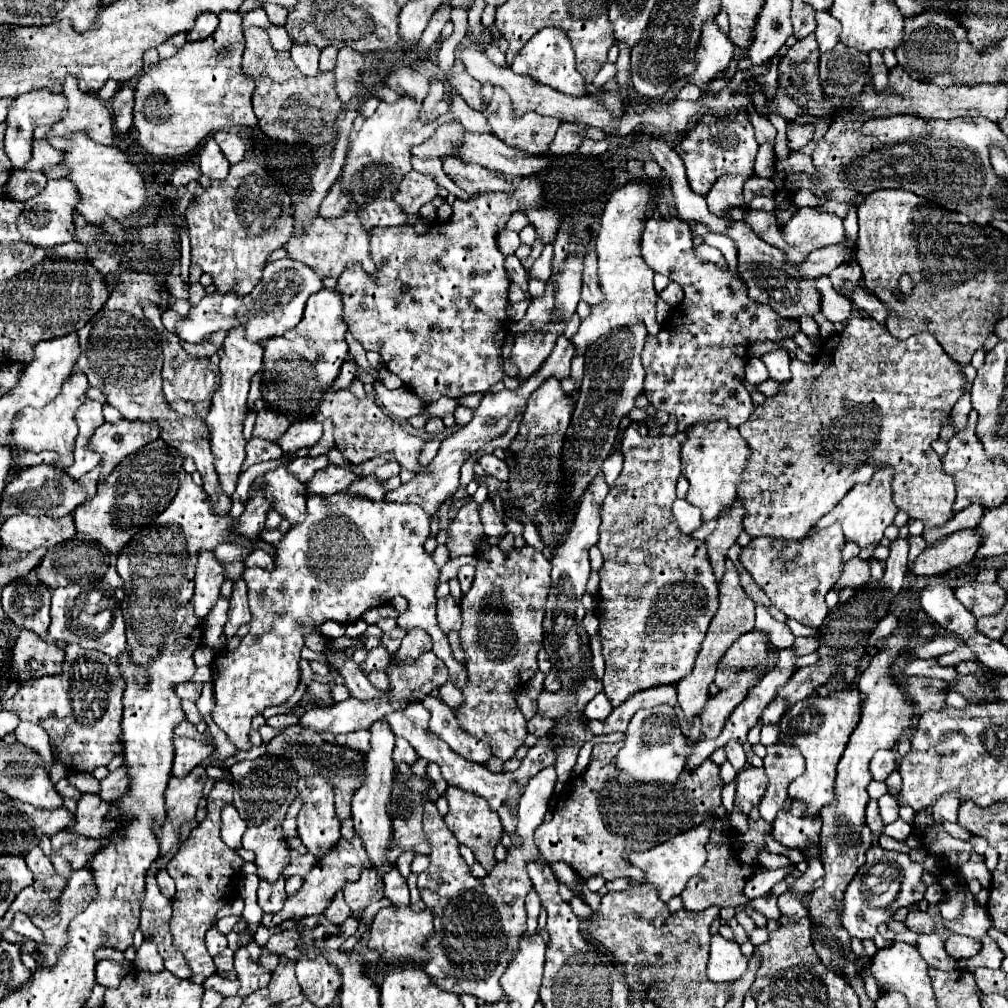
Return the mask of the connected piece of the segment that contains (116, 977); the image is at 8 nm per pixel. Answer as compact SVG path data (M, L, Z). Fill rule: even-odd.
M101 960L97 964L97 984L103 984L107 988L115 988L115 986L119 986L121 978L125 978L127 972L129 972L127 962L117 964L111 960Z

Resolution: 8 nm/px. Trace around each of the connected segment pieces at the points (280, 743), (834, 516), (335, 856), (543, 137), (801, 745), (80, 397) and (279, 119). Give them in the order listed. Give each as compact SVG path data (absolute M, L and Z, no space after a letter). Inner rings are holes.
M301 724L289 726L283 730L283 734L275 736L273 742L269 744L269 754L277 756L289 756L293 762L293 768L301 774L301 776L309 776L309 774L323 774L327 776L333 786L335 786L335 810L339 820L347 820L351 816L351 798L357 790L357 786L363 782L363 774L365 774L365 758L361 758L359 754L355 754L353 750L349 750L347 746L333 746L321 740L321 736L313 730L303 730Z
M889 466L875 470L873 482L867 486L861 486L861 484L853 486L853 490L849 490L849 494L845 494L845 498L815 524L815 530L825 528L833 522L839 522L843 526L845 538L855 540L861 548L865 548L873 542L879 542L883 538L883 530L889 524L893 524L893 518L899 512L899 508L893 504L893 488L891 488L893 474L895 474L893 468L889 468Z
M357 834L351 838L351 840L345 840L341 838L341 842L337 842L337 846L333 846L333 850L329 854L325 854L325 858L321 858L317 862L317 866L305 876L303 880L303 886L299 892L295 892L293 896L287 896L285 900L285 906L279 914L263 914L263 920L261 924L265 928L273 928L273 926L279 926L283 920L299 920L299 918L305 918L305 916L313 916L313 914L323 914L327 902L333 898L333 894L337 890L343 890L345 882L355 882L361 874L361 870L369 868L369 856L365 854L365 846L361 842L361 838L357 838Z
M499 86L487 108L487 120L493 134L505 144L525 150L529 154L541 154L549 150L549 144L557 132L557 118L529 112L521 118L511 116L511 98Z
M837 690L825 698L809 696L797 704L793 704L781 718L781 734L779 742L787 742L797 746L805 758L805 774L791 782L789 796L797 800L805 800L807 814L819 814L819 810L833 802L833 784L835 784L835 768L837 762L849 742L851 732L855 730L861 718L861 692L851 690Z
M75 370L71 378L63 384L61 394L51 400L47 406L35 410L35 408L23 408L21 414L15 420L13 428L13 454L19 450L31 450L31 452L43 452L43 450L55 450L59 454L57 468L63 470L73 462L73 444L77 436L77 424L75 424L75 412L81 404L87 402L87 390L89 382L81 370Z
M263 28L245 30L245 52L243 52L243 72L255 80L253 108L259 120L259 128L283 142L309 142L309 144L329 144L335 138L335 120L343 110L343 102L335 92L333 74L305 76L293 64L289 52L277 52L269 44L269 36Z

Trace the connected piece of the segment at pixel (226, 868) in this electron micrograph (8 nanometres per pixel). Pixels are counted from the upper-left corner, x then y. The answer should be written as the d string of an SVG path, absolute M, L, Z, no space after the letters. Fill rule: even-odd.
M217 780L209 800L207 800L207 816L197 828L191 830L189 838L181 844L179 852L167 864L167 872L173 876L177 884L177 892L173 896L173 918L171 918L171 934L175 946L185 954L189 968L193 970L191 982L203 984L205 978L217 972L213 958L205 948L205 934L213 926L215 914L233 900L233 894L239 890L239 870L243 866L243 858L231 850L221 840L221 810L225 804L233 802L233 786L225 780Z

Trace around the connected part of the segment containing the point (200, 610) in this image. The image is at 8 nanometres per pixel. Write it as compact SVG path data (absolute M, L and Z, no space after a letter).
M201 550L195 576L195 616L205 618L209 614L217 602L223 580L225 562L219 562L211 550Z

